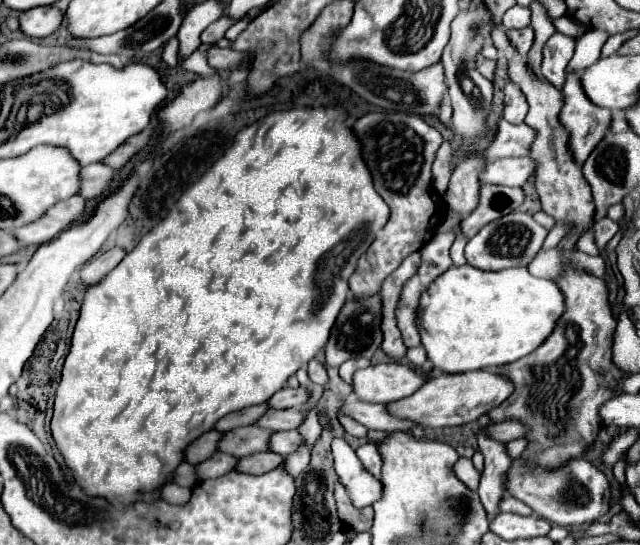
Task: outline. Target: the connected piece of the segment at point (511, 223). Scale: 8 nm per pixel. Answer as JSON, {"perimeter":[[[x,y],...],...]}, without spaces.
{"perimeter":[[[510,212],[504,218],[498,218],[486,224],[474,238],[466,244],[466,260],[470,266],[480,270],[500,272],[514,266],[528,266],[530,260],[540,252],[548,230],[542,228],[530,214],[526,212]]]}

